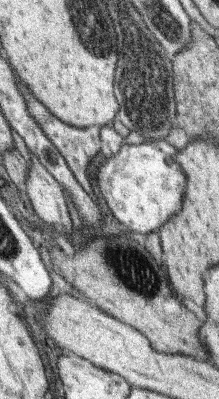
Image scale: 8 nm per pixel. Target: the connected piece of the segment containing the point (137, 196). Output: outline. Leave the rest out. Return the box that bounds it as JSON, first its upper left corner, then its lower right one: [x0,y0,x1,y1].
[97,139,187,235]

